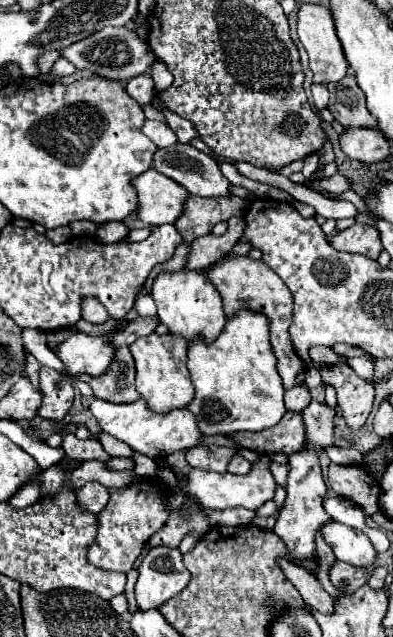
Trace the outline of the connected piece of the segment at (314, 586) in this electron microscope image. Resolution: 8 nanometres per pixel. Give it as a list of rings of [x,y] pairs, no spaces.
[[[281,560],[281,568],[287,580],[299,590],[299,594],[311,608],[315,608],[321,614],[333,614],[333,598],[323,590],[317,576],[305,572],[305,568],[299,568],[287,560]]]

